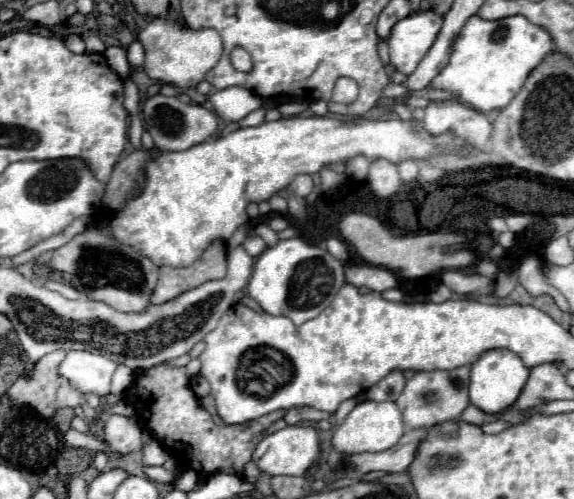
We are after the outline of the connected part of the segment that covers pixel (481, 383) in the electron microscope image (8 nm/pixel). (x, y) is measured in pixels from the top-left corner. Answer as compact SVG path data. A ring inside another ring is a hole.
M506 349L486 351L470 367L470 403L484 411L486 415L500 415L516 403L518 395L522 393L522 387L526 385L528 375L530 369L522 363L518 355L514 355L514 351Z

